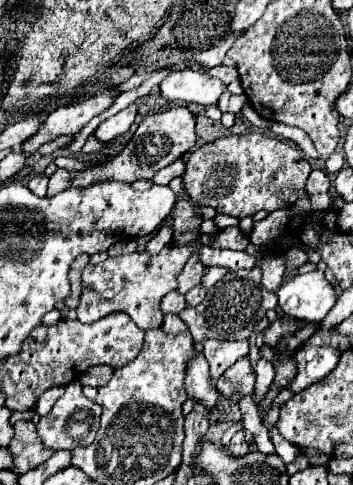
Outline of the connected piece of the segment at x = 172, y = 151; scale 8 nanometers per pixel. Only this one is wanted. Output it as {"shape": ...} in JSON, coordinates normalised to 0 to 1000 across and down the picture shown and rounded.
{"shape":[[[496,221],[462,233],[422,237],[399,249],[399,262],[388,262],[371,291],[343,307],[337,320],[309,328],[303,336],[280,336],[269,344],[246,344],[235,353],[190,353],[161,348],[139,365],[139,390],[133,406],[161,402],[167,394],[184,394],[195,386],[252,386],[258,377],[292,377],[292,373],[348,373],[348,377],[382,377],[394,369],[428,369],[445,353],[484,340],[496,328],[524,320],[552,299],[552,241],[530,221]]]}

